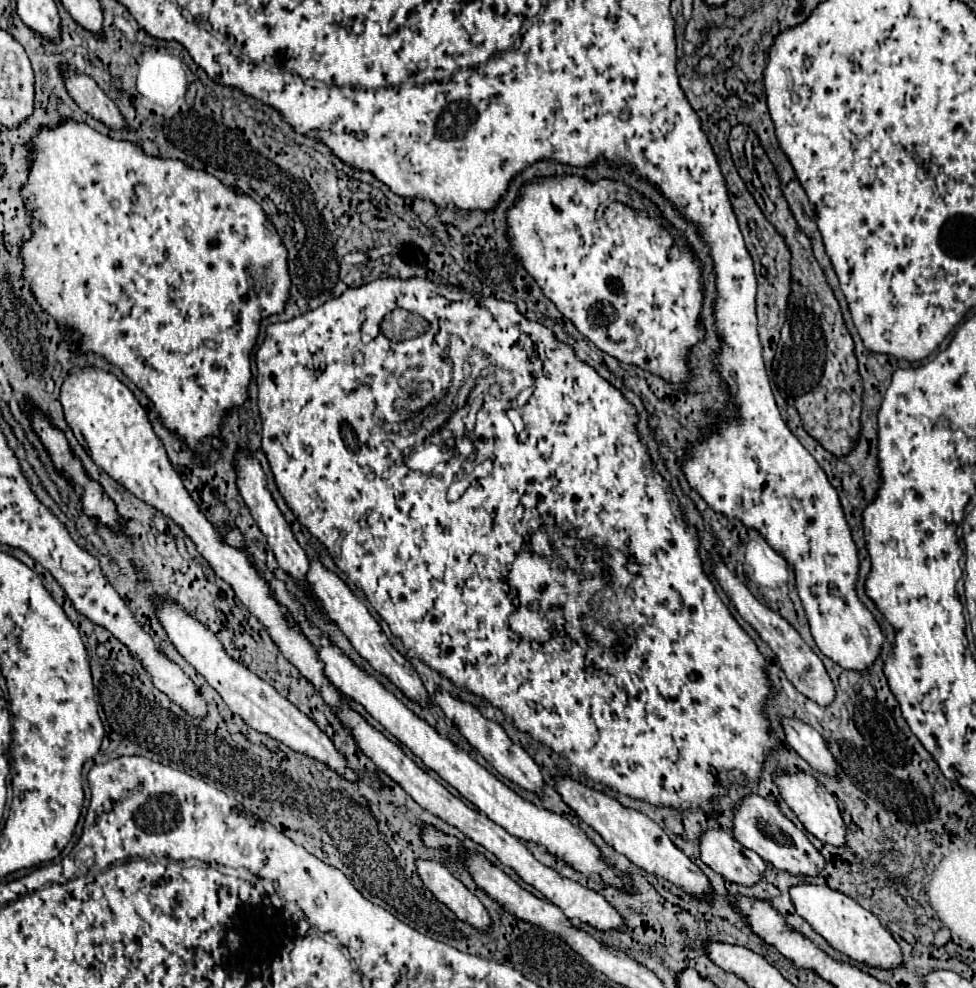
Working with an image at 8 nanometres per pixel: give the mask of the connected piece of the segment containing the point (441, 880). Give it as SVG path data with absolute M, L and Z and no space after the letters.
M418 860L416 866L424 886L436 896L436 900L446 904L458 916L458 920L478 930L490 930L492 918L484 904L442 864L432 860Z

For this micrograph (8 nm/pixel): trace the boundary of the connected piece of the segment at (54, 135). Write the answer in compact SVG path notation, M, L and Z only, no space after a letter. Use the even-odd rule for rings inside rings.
M64 122L54 130L40 130L40 134L34 138L30 178L26 188L22 188L20 193L26 204L34 208L33 236L26 244L22 244L22 258L26 260L26 278L30 280L30 288L34 288L38 304L42 304L42 308L46 308L50 316L62 320L62 324L74 326L82 332L82 350L100 352L108 362L124 370L124 374L154 402L154 408L158 410L162 420L166 420L166 428L174 428L174 432L186 436L190 444L198 444L198 448L202 448L202 454L210 452L210 446L220 446L220 440L214 440L212 434L218 430L224 410L240 406L248 396L246 386L250 382L250 350L258 336L260 320L270 314L282 312L290 290L286 248L282 246L280 236L268 222L262 208L258 208L258 204L250 196L242 196L232 188L226 188L220 180L214 180L214 176L206 172L194 172L178 160L160 160L146 156L132 142L110 140L98 134L94 128L78 122ZM206 436L210 436L210 444L202 444Z

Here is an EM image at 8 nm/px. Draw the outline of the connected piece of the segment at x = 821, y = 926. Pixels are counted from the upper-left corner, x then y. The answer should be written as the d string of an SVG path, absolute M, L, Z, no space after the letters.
M796 884L790 888L790 900L794 902L796 912L818 934L822 934L830 946L834 946L848 958L878 968L894 968L900 964L902 954L890 932L880 926L878 918L872 912L864 910L858 902L848 898L846 894L820 884Z

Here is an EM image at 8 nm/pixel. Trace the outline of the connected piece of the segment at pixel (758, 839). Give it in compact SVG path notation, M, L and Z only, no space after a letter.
M748 794L740 800L740 804L734 808L734 818L732 818L732 836L738 840L742 846L754 850L764 862L786 870L790 874L818 874L822 870L822 856L818 850L808 842L804 832L800 832L782 812L780 808L758 796L758 794Z

